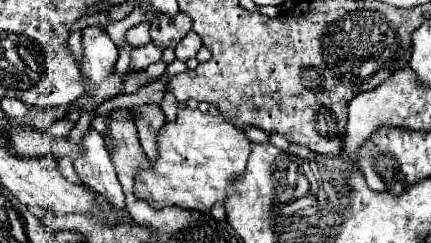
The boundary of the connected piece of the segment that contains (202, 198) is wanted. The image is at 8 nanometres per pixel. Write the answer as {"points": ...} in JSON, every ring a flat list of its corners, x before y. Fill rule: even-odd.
{"points":[[179,109,175,123,165,123,159,133,157,161,149,161,149,167,135,179,135,195,147,199,151,207,163,209,179,205,183,209,211,211,215,203,227,201,227,187,235,185,243,175,245,161,251,153,253,141,243,129,229,123,223,113,211,115,199,109]]}

